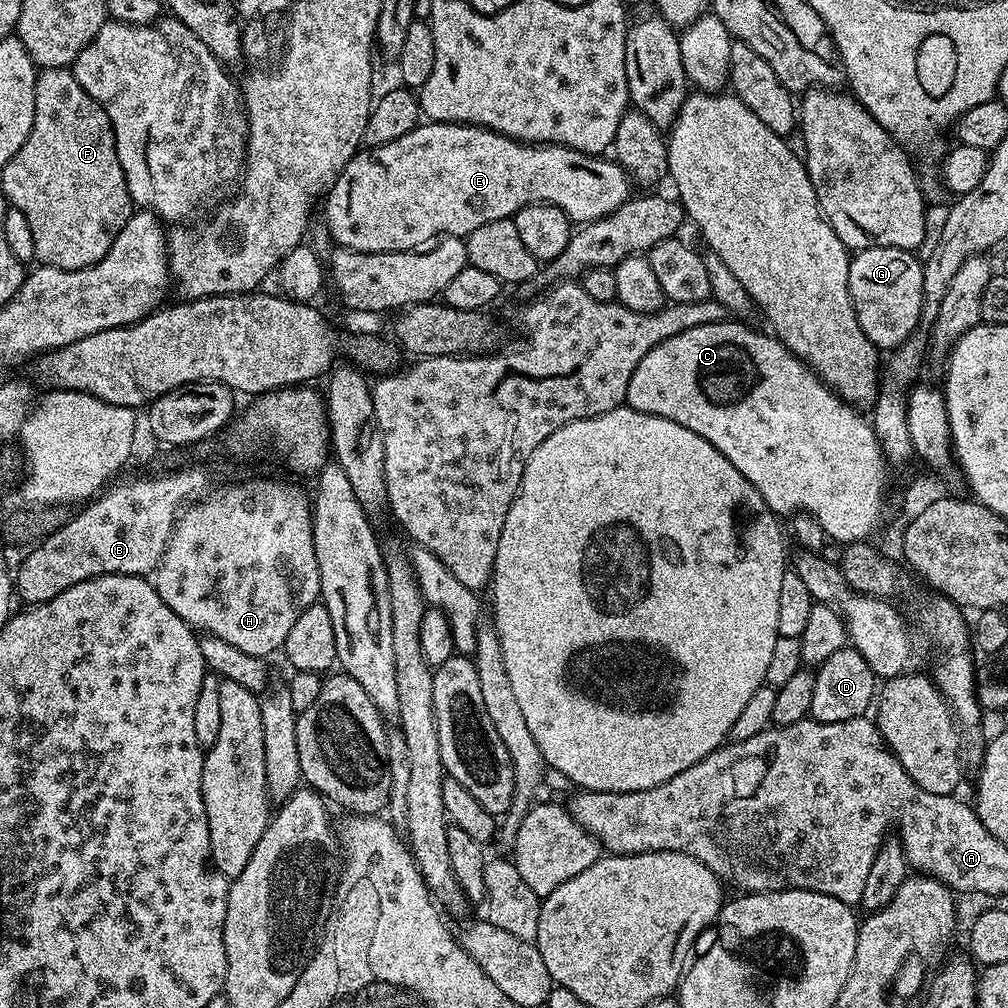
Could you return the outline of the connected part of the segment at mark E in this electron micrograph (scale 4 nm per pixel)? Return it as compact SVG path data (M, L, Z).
M421 122L414 130L410 130L410 134L402 134L398 142L390 142L381 148L357 151L352 161L344 167L342 174L334 182L332 189L326 194L326 199L323 201L325 204L322 223L328 230L331 243L341 248L349 248L355 252L411 252L440 237L467 238L471 232L478 230L478 226L486 226L486 222L515 217L518 210L531 204L553 204L563 210L569 220L577 225L589 224L598 218L608 216L614 210L618 210L618 206L625 204L630 199L628 188L630 189L628 175L620 169L615 159L605 158L603 155L588 156L573 148L565 148L562 144L525 144L523 140L512 140L500 132L492 132L488 128L481 128L475 124Z

